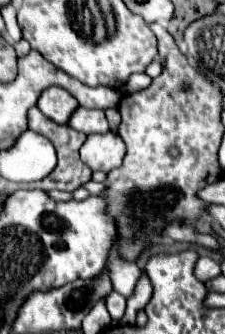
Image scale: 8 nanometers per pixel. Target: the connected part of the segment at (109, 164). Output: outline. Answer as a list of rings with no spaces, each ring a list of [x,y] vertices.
[[[103,133],[103,135],[89,135],[85,145],[81,147],[81,159],[93,171],[105,171],[119,167],[125,155],[123,139],[117,133]]]

